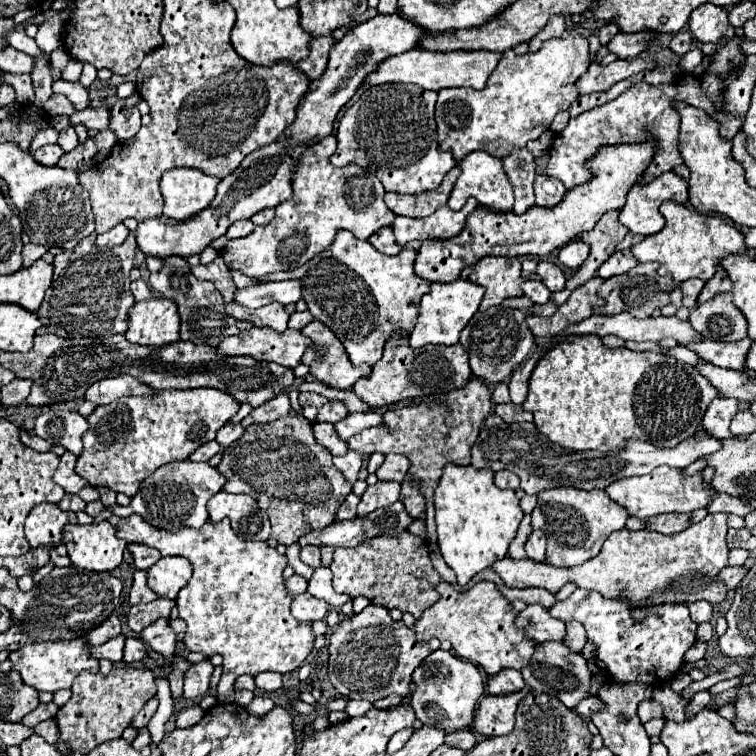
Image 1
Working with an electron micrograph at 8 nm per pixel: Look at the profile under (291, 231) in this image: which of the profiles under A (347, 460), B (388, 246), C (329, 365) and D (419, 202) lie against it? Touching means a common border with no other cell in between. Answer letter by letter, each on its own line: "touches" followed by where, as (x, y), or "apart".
A: apart
B: touches (378, 230)
C: apart
D: touches (388, 206)

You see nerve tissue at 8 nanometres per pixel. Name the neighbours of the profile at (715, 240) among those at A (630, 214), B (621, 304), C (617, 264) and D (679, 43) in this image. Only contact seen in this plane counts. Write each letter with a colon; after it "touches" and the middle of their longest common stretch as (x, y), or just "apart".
A: touches (663, 215)
B: touches (657, 272)
C: touches (634, 256)
D: apart

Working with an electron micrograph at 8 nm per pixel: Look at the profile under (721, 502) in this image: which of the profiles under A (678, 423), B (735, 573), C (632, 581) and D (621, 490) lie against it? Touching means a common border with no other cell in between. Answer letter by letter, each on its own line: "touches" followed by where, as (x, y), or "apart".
A: apart
B: apart
C: touches (718, 512)
D: touches (712, 500)

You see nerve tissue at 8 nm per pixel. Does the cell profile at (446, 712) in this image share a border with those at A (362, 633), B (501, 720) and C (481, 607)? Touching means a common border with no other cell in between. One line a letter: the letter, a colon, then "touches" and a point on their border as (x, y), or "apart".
A: touches (416, 668)
B: touches (476, 709)
C: touches (464, 659)

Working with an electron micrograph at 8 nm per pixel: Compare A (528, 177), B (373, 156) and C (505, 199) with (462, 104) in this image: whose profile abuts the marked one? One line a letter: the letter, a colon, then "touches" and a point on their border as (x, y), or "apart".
A: touches (513, 150)
B: touches (437, 133)
C: touches (482, 150)

